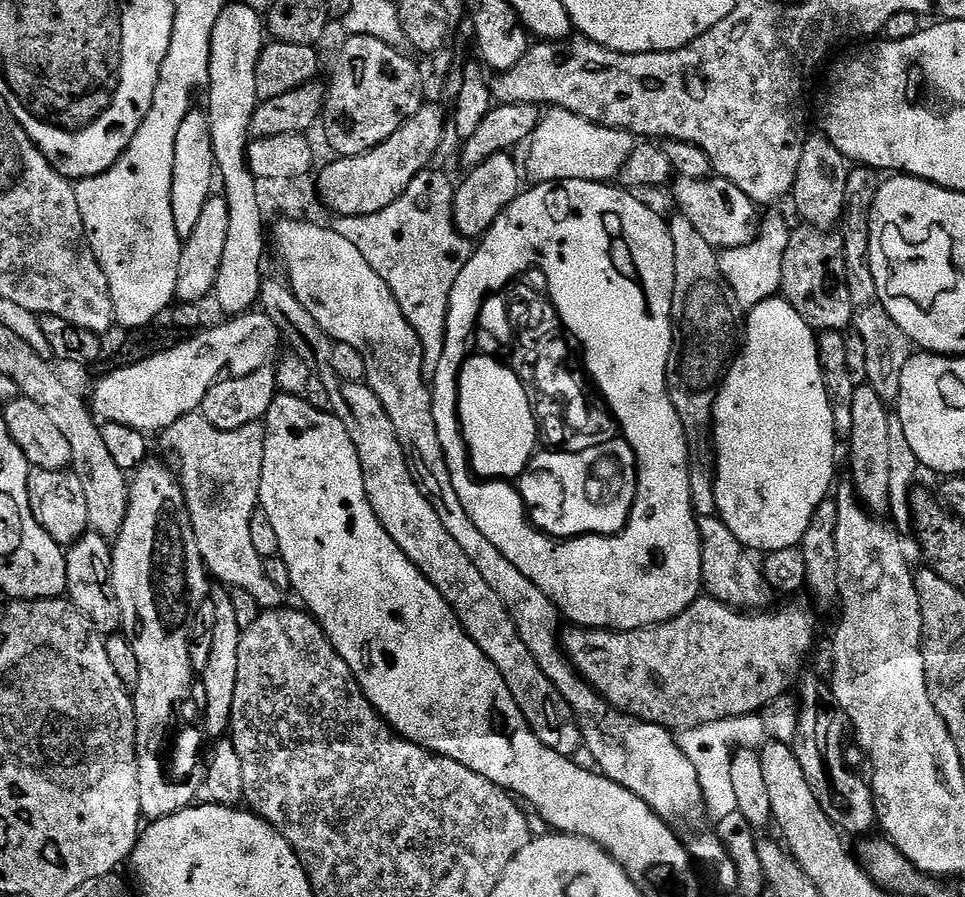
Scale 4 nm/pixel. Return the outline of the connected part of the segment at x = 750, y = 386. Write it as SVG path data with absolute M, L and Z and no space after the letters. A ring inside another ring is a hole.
M783 295L772 296L751 308L746 316L746 335L743 337L742 347L727 369L714 406L712 435L716 437L716 497L718 498L716 510L720 519L726 522L726 526L730 526L734 538L738 538L738 542L742 542L745 548L756 554L797 547L804 539L806 526L810 526L810 518L814 518L814 510L818 510L818 506L829 499L834 488L832 479L836 476L838 437L834 430L834 414L830 406L830 398L826 394L824 375L818 358L816 337L817 333L808 325L806 318L802 318L802 314L798 314L798 310L794 310L794 306L790 306L790 302L784 299Z

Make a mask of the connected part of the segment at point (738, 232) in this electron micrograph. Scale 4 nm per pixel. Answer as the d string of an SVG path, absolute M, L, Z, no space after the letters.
M715 174L706 180L681 176L671 185L672 196L676 199L679 215L690 218L690 222L700 231L702 238L717 250L746 246L758 235L757 205L750 197L742 194L734 182Z

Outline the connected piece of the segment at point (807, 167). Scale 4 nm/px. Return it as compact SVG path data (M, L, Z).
M822 134L809 135L804 142L802 162L798 162L798 174L792 187L791 199L796 199L796 212L803 223L813 228L832 230L839 225L846 202L846 178L850 171L850 161L844 157Z

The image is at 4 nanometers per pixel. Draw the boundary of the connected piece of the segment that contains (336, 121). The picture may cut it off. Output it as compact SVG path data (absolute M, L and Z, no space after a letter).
M348 36L336 56L336 65L332 68L332 81L327 81L324 97L324 115L322 129L330 147L337 157L361 156L377 148L390 134L394 134L425 103L424 80L420 77L420 68L401 49L390 46L378 38L369 36Z

